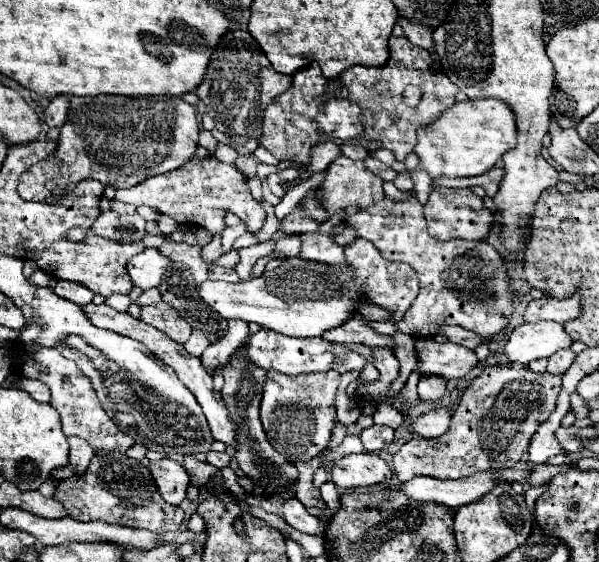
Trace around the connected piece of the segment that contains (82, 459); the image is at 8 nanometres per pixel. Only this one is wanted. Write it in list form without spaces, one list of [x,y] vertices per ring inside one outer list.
[[[69,436],[69,444],[71,444],[69,465],[53,471],[52,478],[55,480],[62,480],[74,474],[75,476],[81,476],[87,470],[87,464],[93,456],[93,450],[89,450],[87,442],[83,442],[81,438]]]

